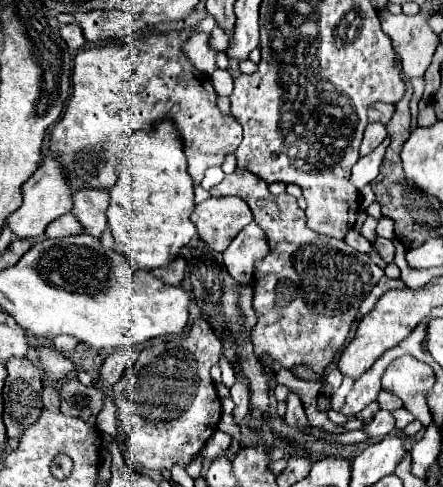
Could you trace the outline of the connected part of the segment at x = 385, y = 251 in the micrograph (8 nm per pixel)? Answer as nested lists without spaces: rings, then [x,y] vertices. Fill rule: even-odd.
[[[376,238],[376,250],[378,250],[378,254],[384,258],[384,262],[386,264],[390,264],[392,260],[394,260],[394,256],[396,256],[396,248],[394,248],[394,244],[390,242],[390,240],[384,240],[384,238]]]

